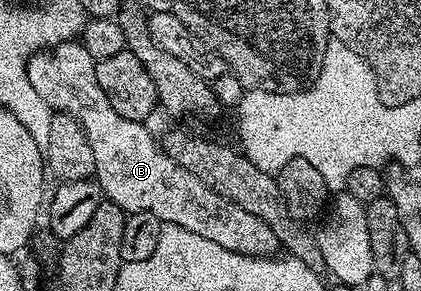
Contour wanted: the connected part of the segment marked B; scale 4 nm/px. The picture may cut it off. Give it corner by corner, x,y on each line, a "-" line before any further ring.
77,39
66,40
54,48
44,48
24,65
28,82
32,82
32,90
48,102
54,112
66,112
84,130
88,138
88,146
92,146
92,155
96,157
94,176
102,188
103,197
120,206
127,214
149,214
162,224
184,226
184,230
192,230
192,234
200,234
200,238
208,238
208,242
216,242
216,246
224,246
224,250
232,250
245,256
269,256
279,251
280,245
276,234
272,234
272,226
268,222
260,222
256,214
248,214
248,210
236,206
236,202
228,202
228,198
220,198
216,190
204,186
196,174
184,170
162,149
161,143
146,129
147,125
140,120
129,120
116,110
112,110
112,102
100,90
100,82
96,82
96,61
88,54
88,50

